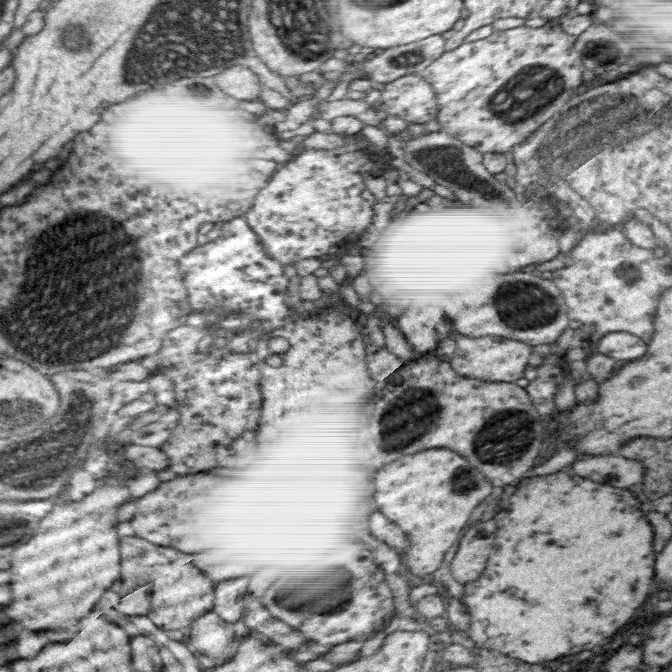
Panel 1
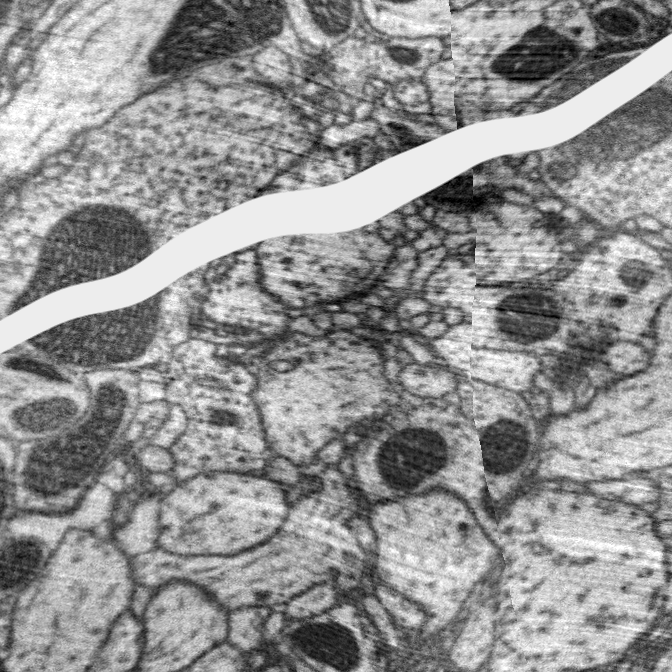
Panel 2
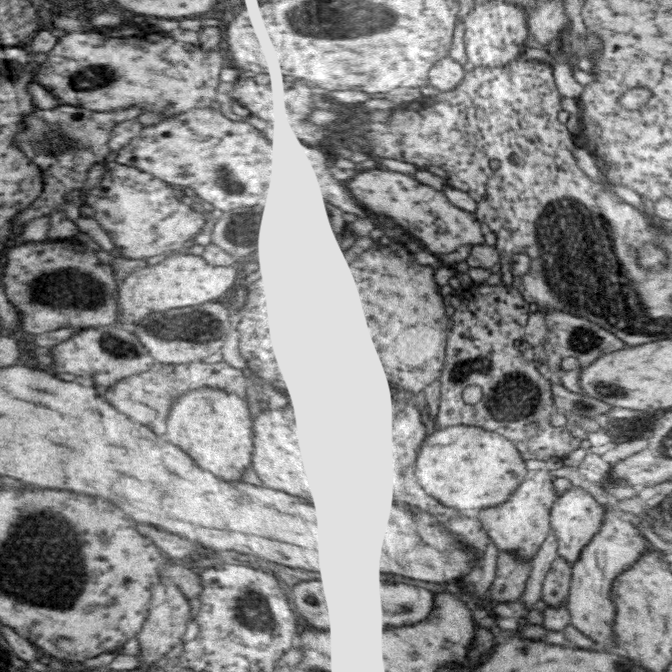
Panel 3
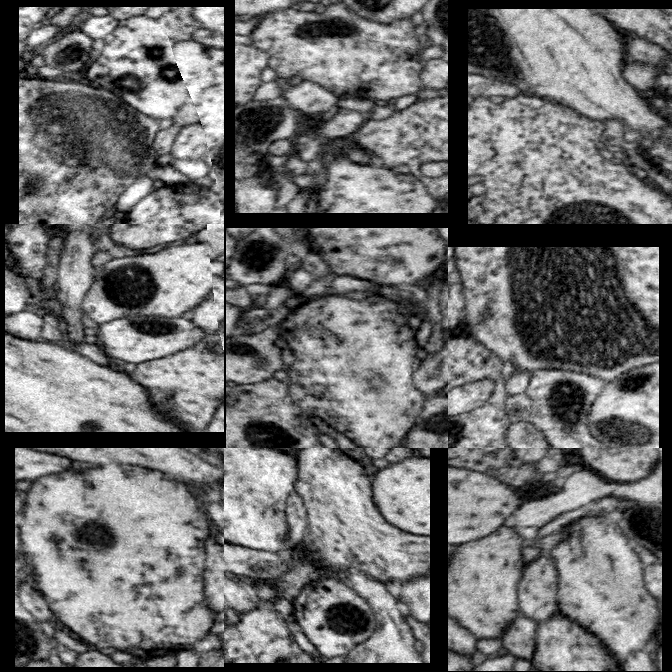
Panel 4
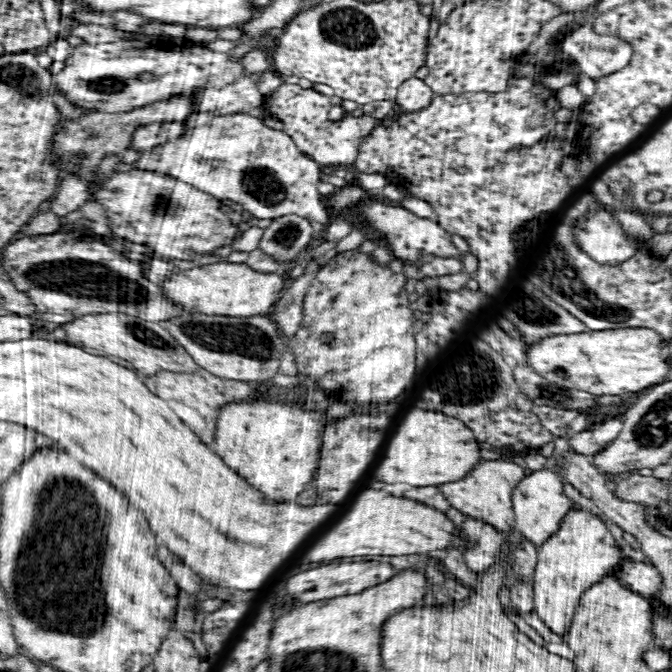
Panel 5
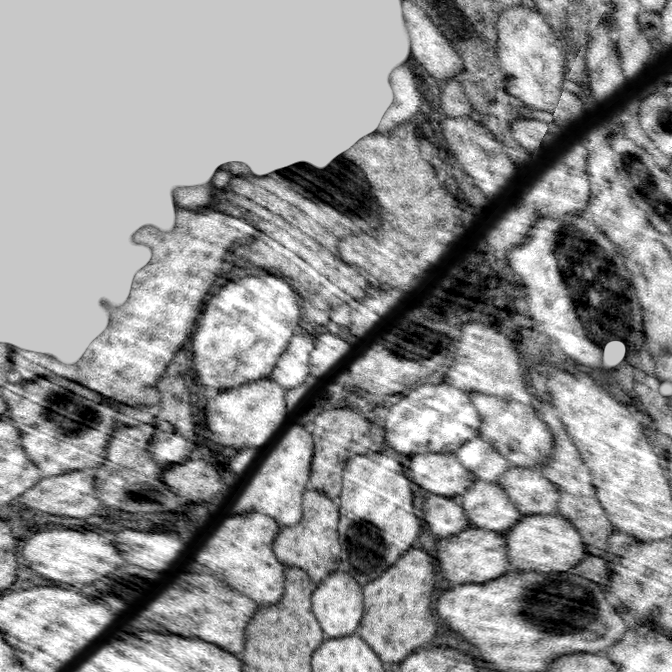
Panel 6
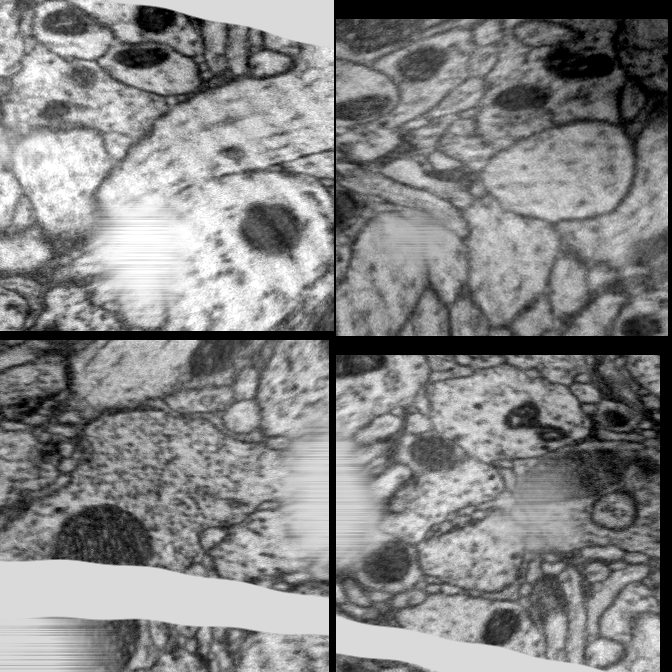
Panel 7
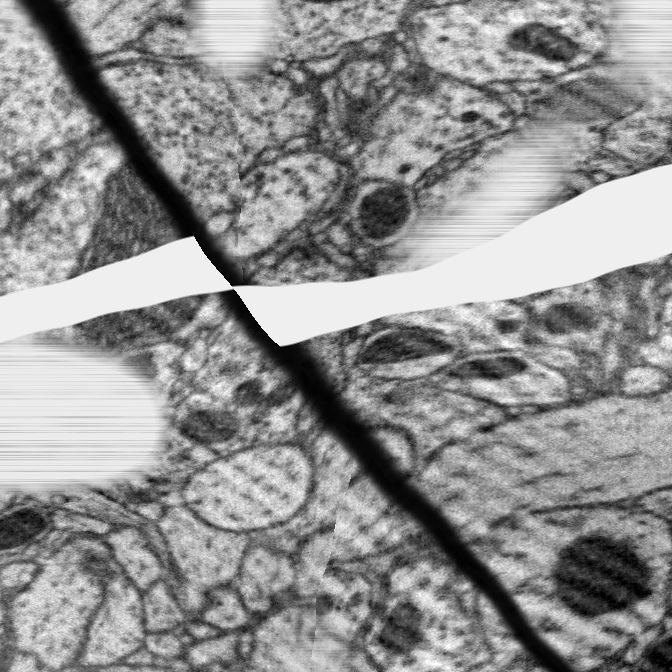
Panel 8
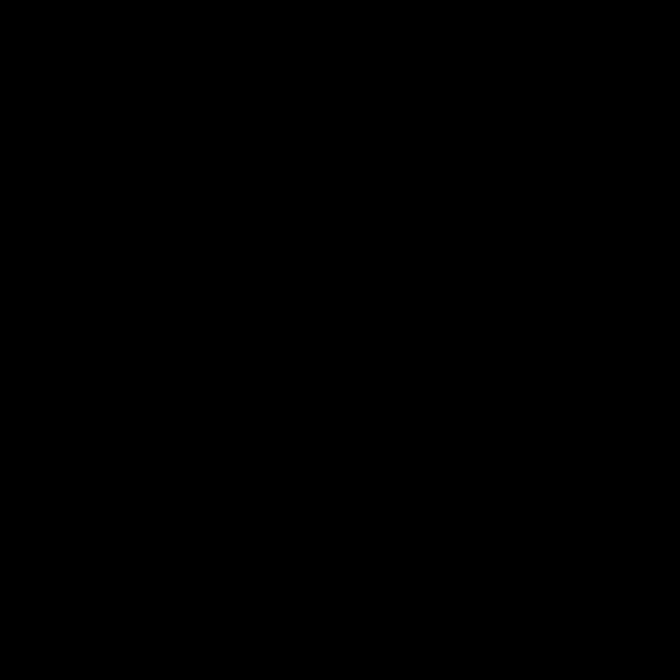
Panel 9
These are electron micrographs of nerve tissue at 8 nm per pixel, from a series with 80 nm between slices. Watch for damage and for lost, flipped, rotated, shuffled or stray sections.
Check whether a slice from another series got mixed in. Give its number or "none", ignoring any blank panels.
6

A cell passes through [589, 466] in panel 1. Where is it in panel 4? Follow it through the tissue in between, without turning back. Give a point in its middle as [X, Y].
[25, 463]

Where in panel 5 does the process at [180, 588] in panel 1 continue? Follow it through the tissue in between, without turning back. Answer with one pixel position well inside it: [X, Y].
[485, 495]

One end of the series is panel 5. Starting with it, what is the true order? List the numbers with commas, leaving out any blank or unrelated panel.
5, 3, 8, 7, 4, 2, 1

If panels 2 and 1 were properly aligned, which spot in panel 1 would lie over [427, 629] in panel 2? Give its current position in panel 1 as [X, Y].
[429, 550]

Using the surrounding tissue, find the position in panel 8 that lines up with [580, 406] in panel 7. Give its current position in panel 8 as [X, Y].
[594, 18]

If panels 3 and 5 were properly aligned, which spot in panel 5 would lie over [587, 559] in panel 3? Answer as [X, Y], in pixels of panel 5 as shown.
[554, 560]

